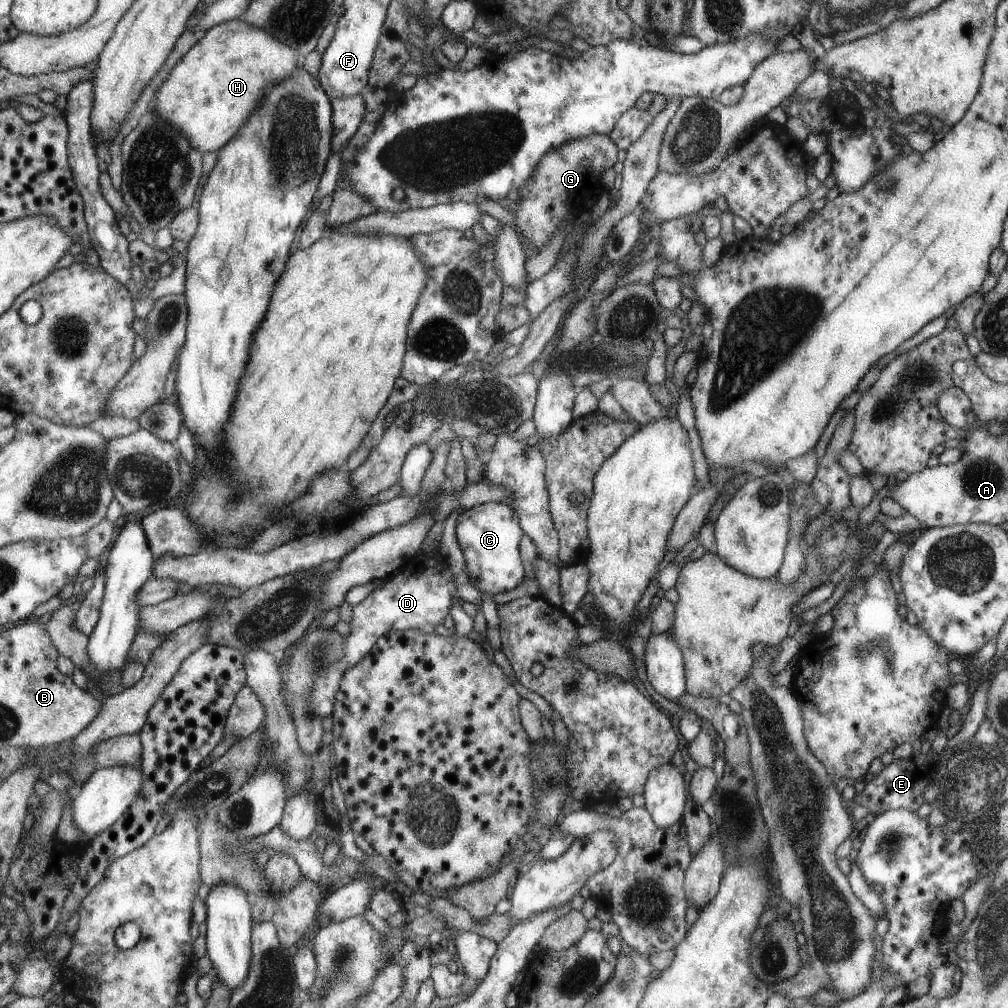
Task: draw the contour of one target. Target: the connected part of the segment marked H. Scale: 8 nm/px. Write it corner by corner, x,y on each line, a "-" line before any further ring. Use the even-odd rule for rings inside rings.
231,19
208,28
203,36
171,67
165,80
155,91
153,108
173,127
191,140
191,146
199,153
217,151
225,142
238,131
245,122
247,114
255,108
257,98
261,94
285,79
288,74
300,63
295,51
281,44
275,37
269,36
264,30

